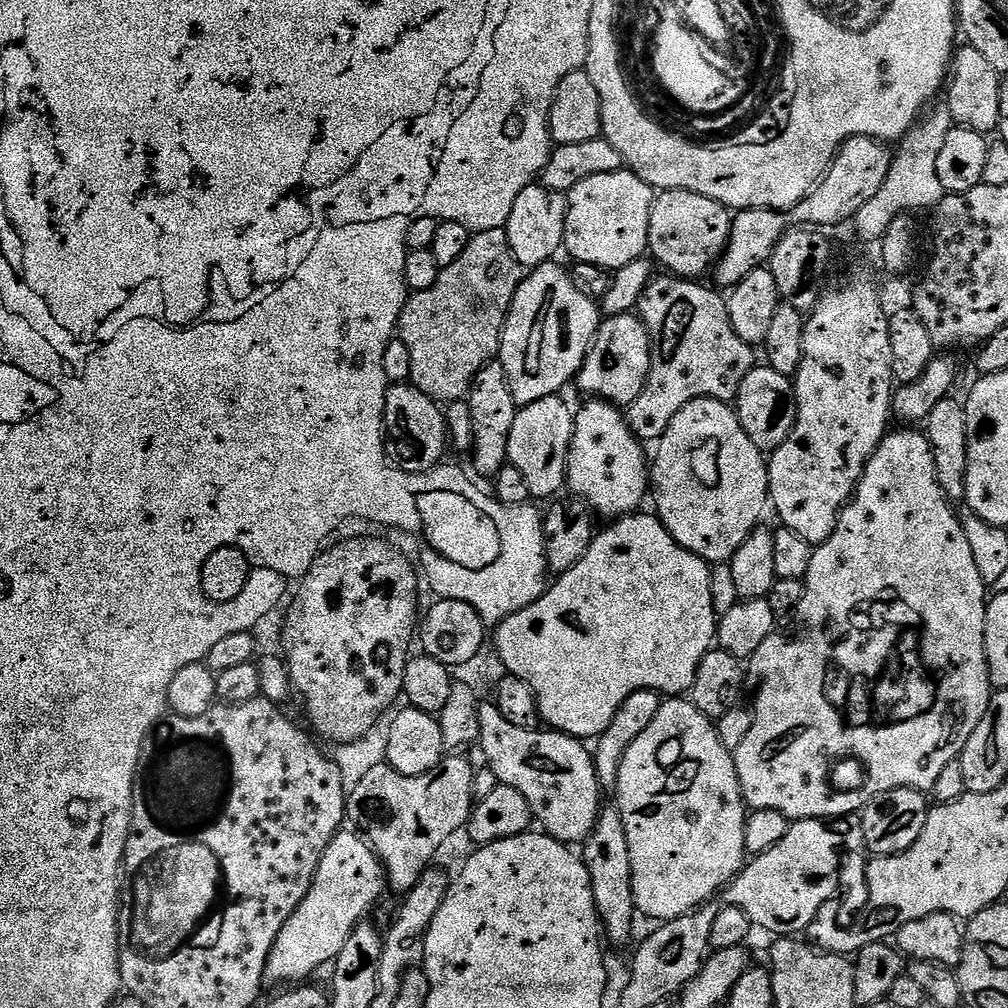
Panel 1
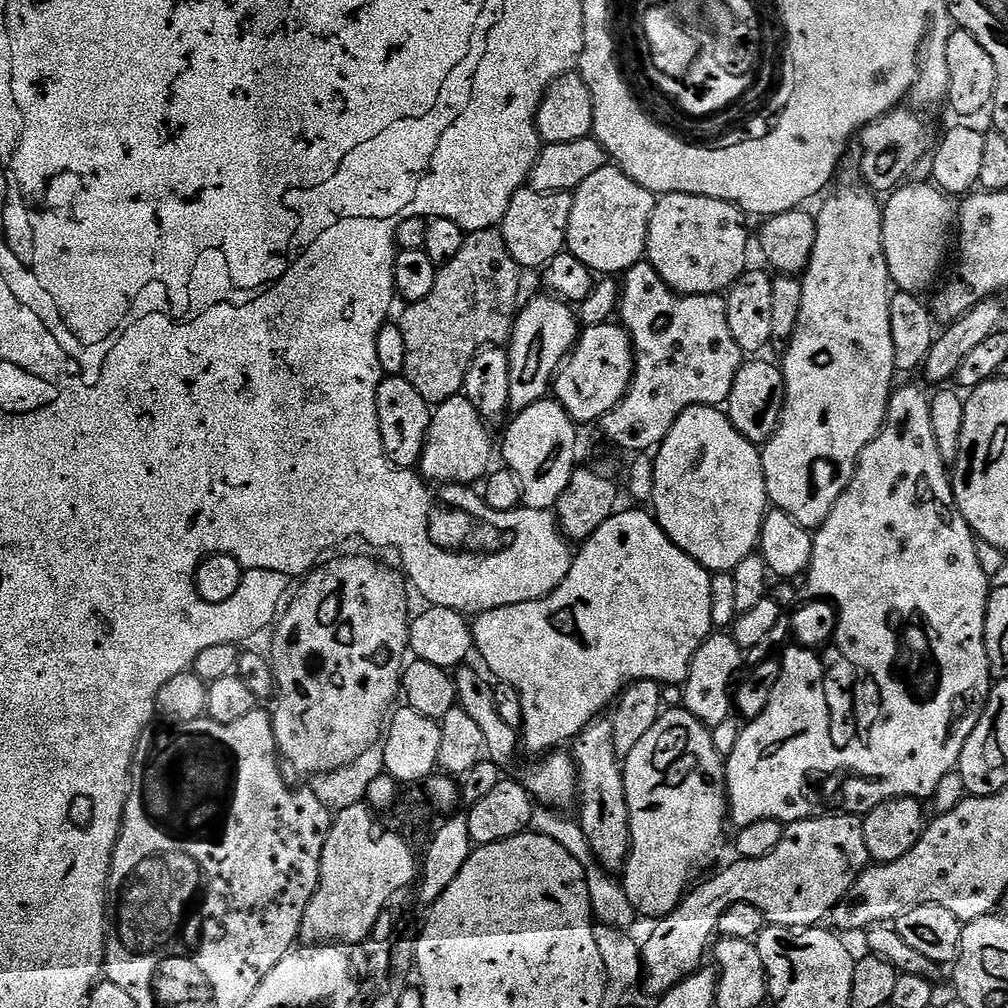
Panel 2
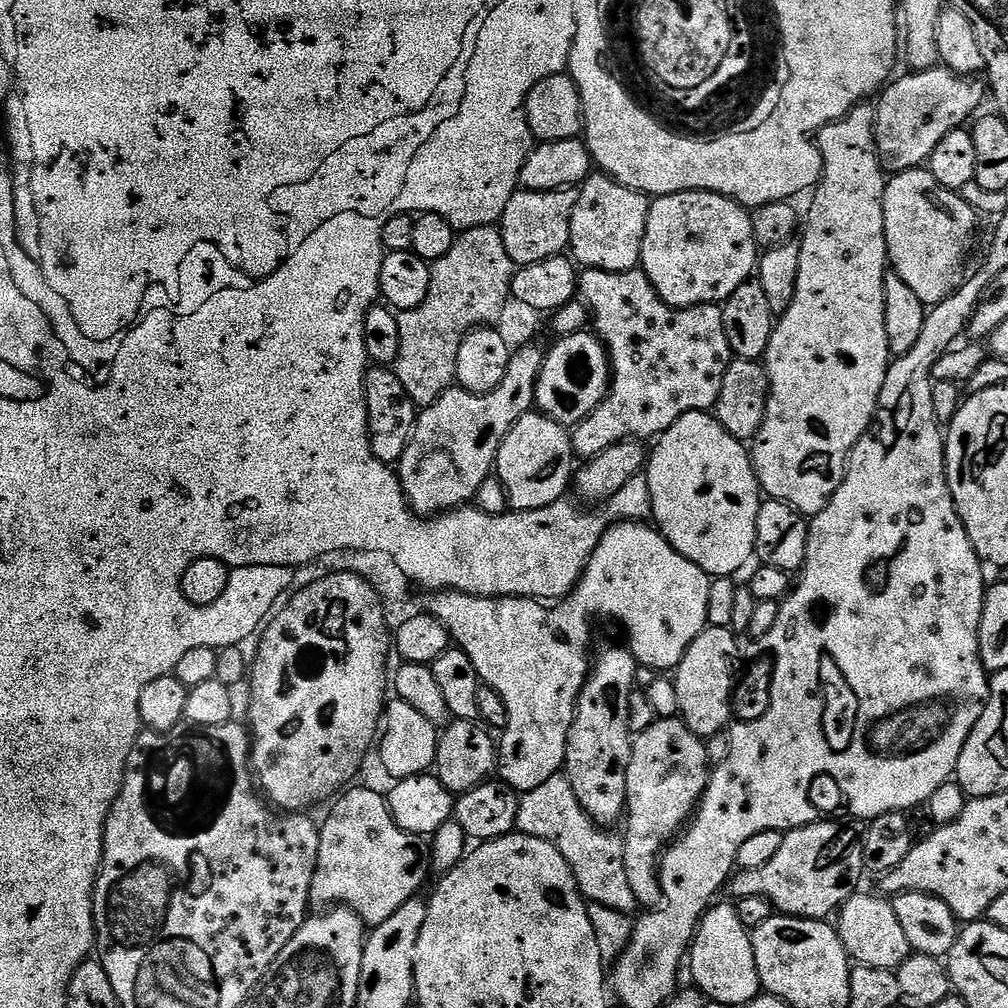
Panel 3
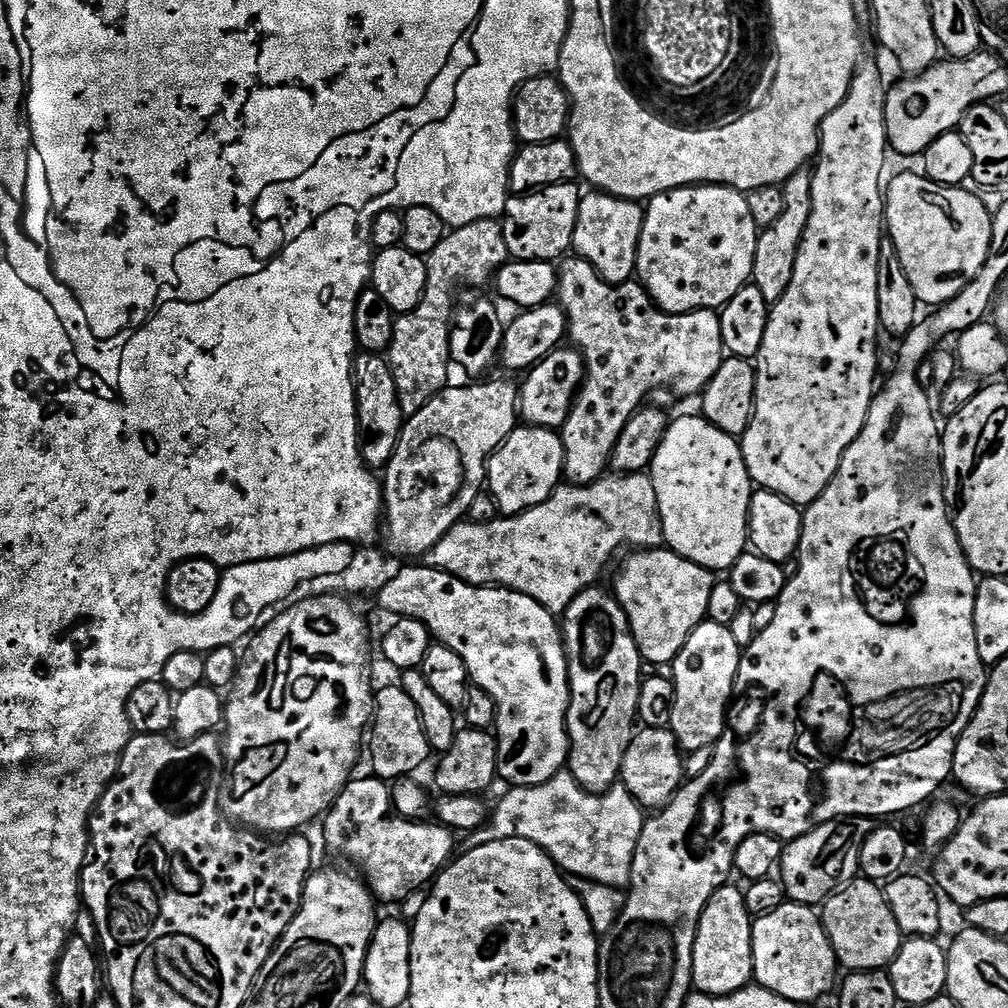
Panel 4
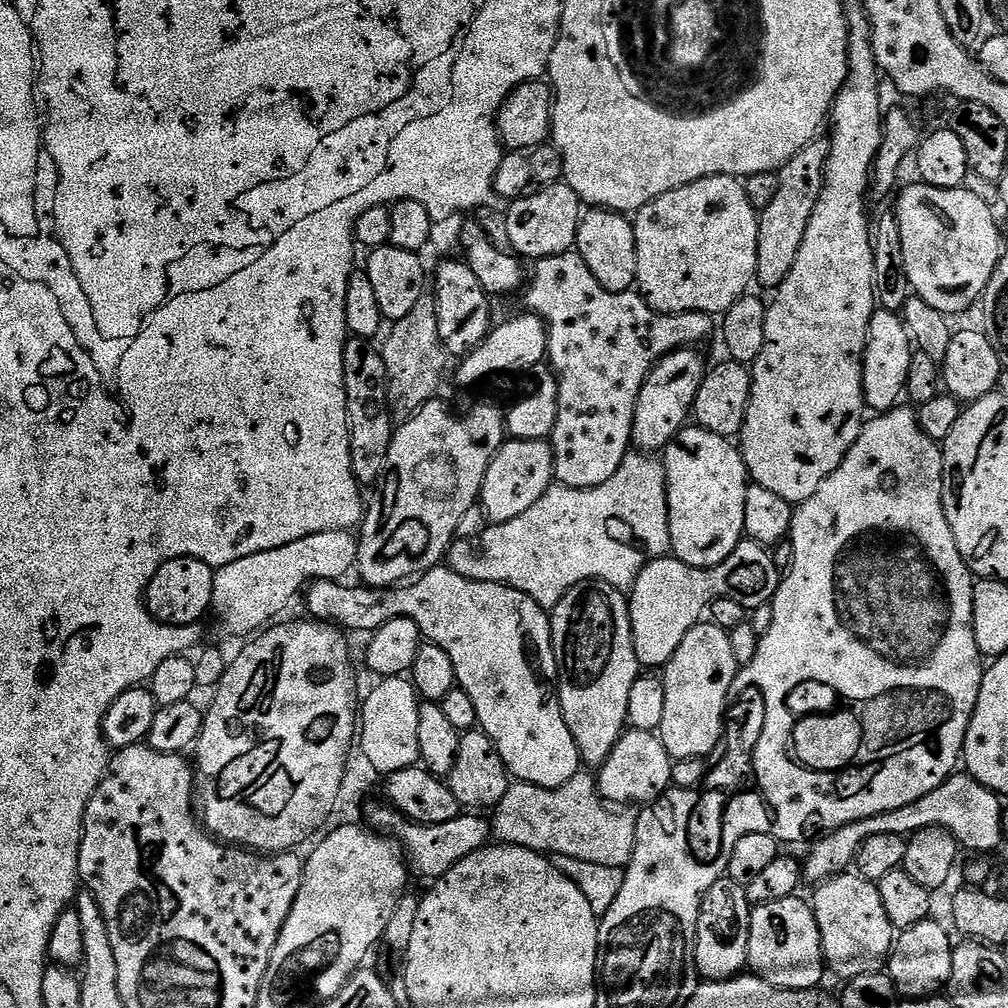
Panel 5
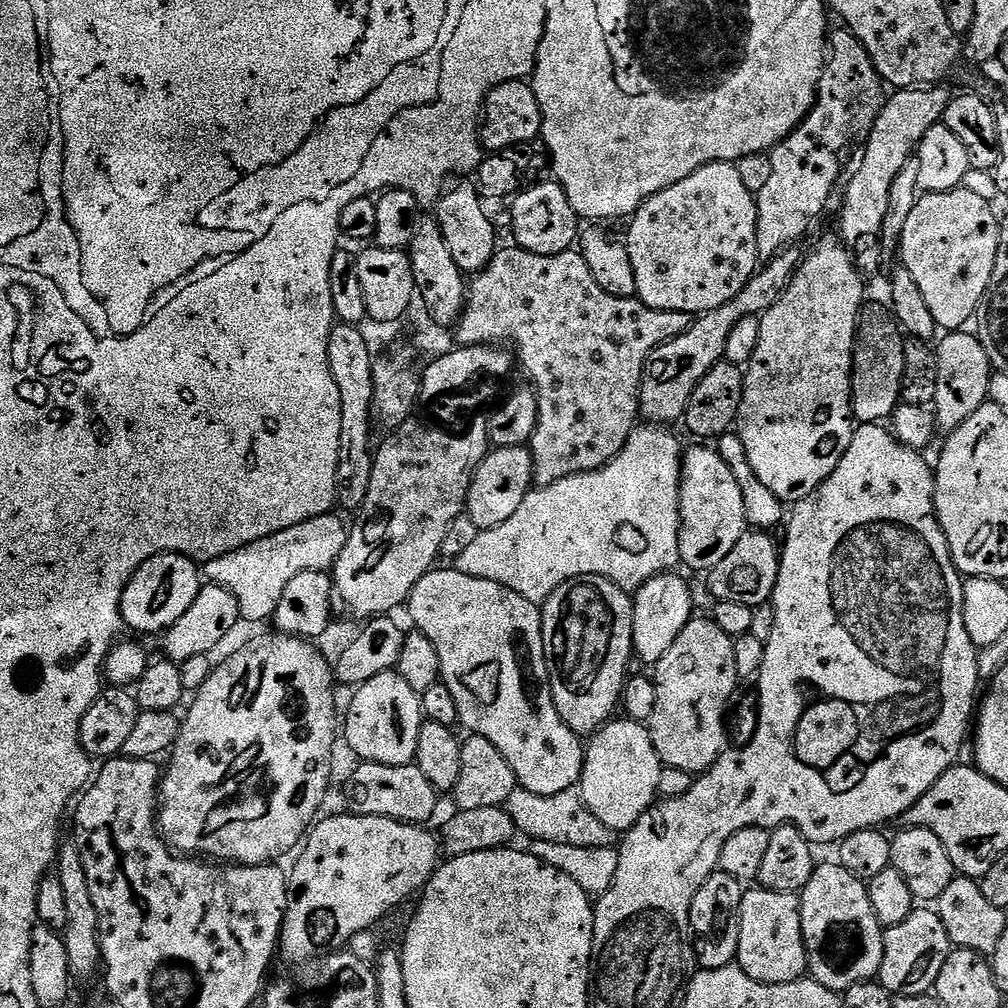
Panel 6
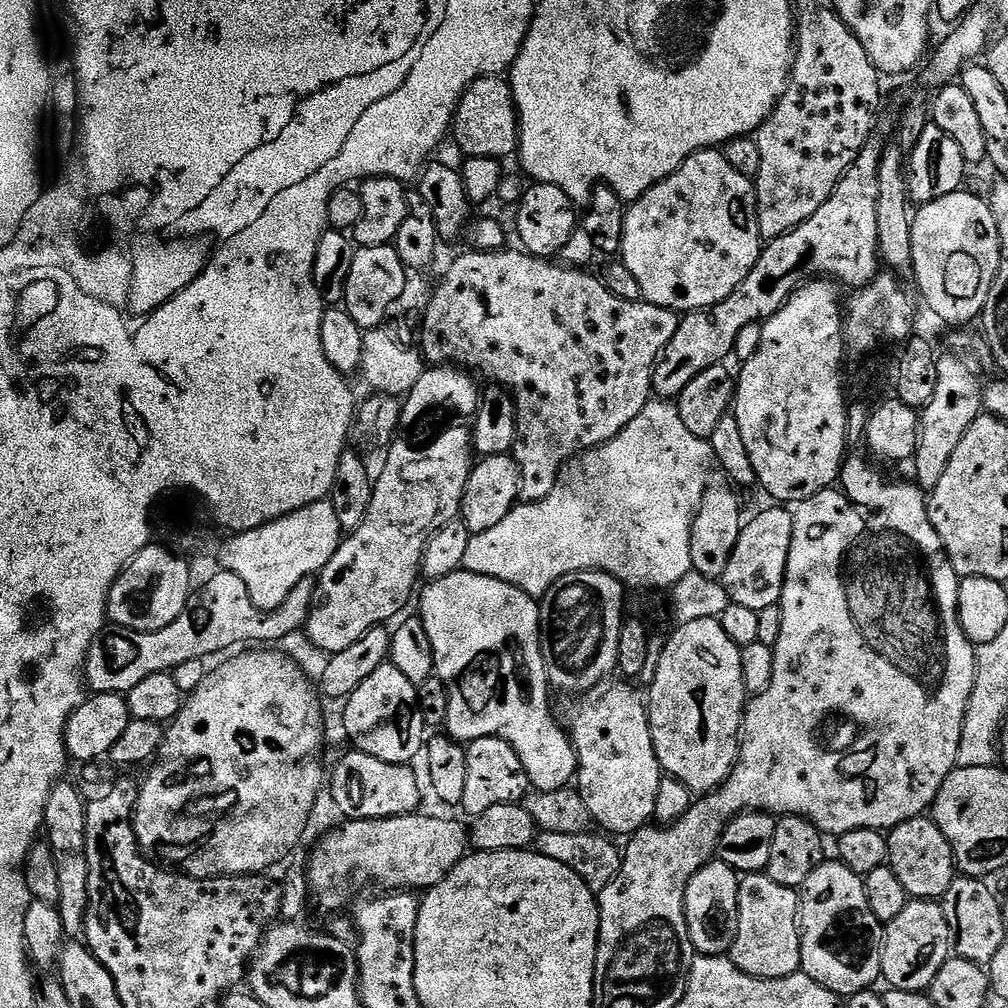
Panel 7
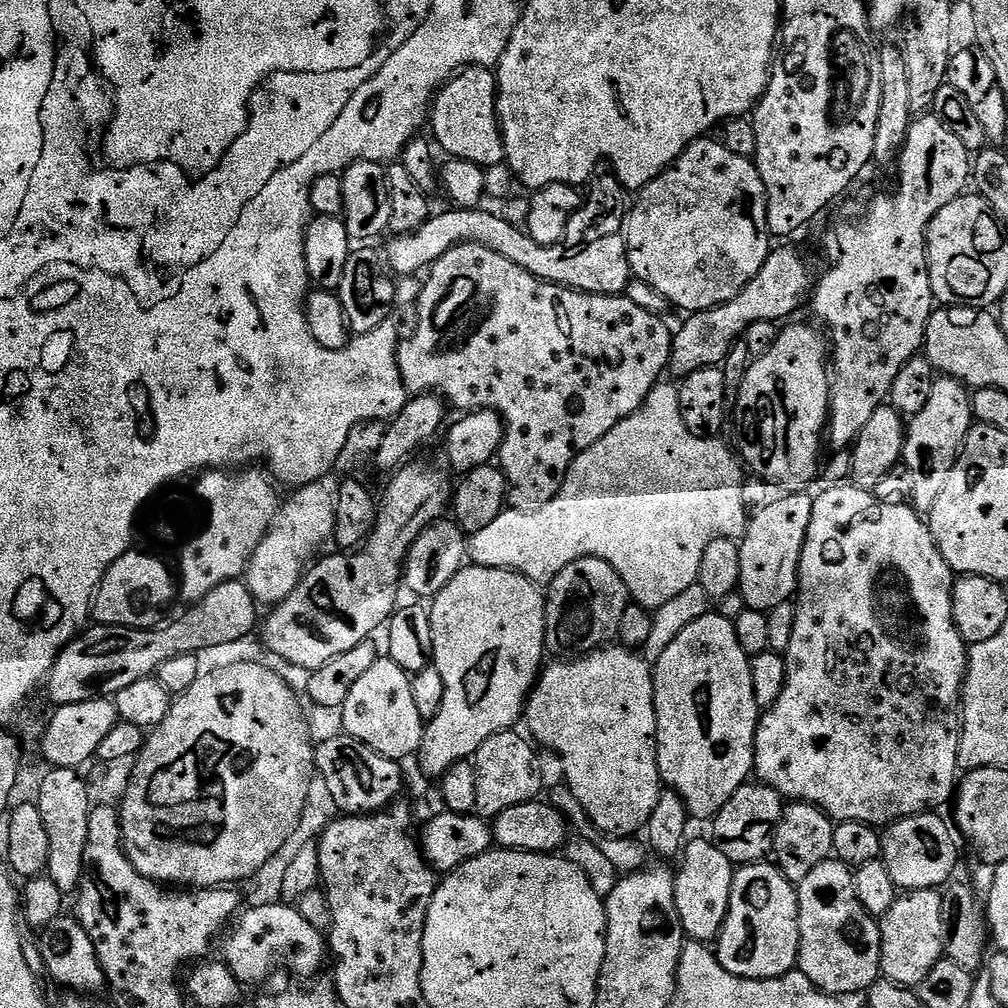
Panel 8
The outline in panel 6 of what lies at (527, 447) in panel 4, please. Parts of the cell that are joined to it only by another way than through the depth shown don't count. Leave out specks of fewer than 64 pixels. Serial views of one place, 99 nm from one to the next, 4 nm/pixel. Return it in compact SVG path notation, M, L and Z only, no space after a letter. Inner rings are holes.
M493 447L484 457L484 461L478 466L474 478L470 482L468 491L468 503L466 505L466 514L481 530L493 528L518 514L518 506L526 498L526 494L532 491L534 481L532 479L532 454L527 447L522 448L498 448Z

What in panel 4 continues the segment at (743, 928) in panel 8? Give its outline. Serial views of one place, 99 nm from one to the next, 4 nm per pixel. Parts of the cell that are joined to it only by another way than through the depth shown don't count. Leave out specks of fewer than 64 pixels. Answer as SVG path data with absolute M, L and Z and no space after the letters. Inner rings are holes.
M786 902L770 914L755 917L752 921L752 945L754 946L754 980L759 987L770 990L790 1002L798 1002L801 1006L808 1006L815 1000L822 999L832 987L832 991L837 987L838 965L834 946L830 946L824 921L815 907Z

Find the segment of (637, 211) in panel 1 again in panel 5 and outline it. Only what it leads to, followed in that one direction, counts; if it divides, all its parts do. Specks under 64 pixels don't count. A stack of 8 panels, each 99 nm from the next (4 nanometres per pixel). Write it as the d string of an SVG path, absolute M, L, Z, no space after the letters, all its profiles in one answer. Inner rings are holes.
M592 208L580 217L575 251L579 252L582 262L590 266L590 274L598 278L600 285L611 292L633 291L638 270L638 254L636 253L636 230L633 221L623 212L610 212L607 208Z

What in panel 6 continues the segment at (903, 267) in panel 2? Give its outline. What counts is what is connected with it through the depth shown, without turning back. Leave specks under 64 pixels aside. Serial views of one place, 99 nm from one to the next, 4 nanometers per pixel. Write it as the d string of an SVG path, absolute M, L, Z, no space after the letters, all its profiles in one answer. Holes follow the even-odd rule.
M968 186L953 188L950 192L926 192L916 201L914 210L910 210L910 218L906 218L906 230L902 230L900 239L899 257L902 260L902 266L914 274L914 282L918 282L918 290L922 290L922 298L926 298L926 306L930 306L930 314L934 314L934 322L937 329L940 330L960 330L965 327L968 319L977 315L978 309L984 303L984 295L990 286L990 278L994 274L994 262L998 254L998 242L1000 241L1000 220L998 216L992 213L992 208L976 192L971 192Z

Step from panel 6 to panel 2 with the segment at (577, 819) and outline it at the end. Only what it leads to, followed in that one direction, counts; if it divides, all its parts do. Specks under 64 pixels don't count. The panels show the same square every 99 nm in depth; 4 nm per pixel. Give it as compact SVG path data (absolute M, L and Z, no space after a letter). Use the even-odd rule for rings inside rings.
M537 807L532 813L531 829L558 842L574 858L578 859L579 864L585 868L593 919L598 924L604 924L610 928L627 932L631 931L634 922L637 923L638 917L630 904L629 898L626 897L623 885L611 873L607 873L599 864L595 863L585 832L580 828L579 823L575 819L570 820L564 816L567 815L553 807Z

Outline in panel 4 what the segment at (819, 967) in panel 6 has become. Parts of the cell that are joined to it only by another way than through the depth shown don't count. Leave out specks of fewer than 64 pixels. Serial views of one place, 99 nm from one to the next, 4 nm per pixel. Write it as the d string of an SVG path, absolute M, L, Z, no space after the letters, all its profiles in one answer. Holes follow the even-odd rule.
M857 878L832 893L822 905L824 929L834 946L837 965L848 972L878 972L894 962L906 937L884 897L879 883Z

